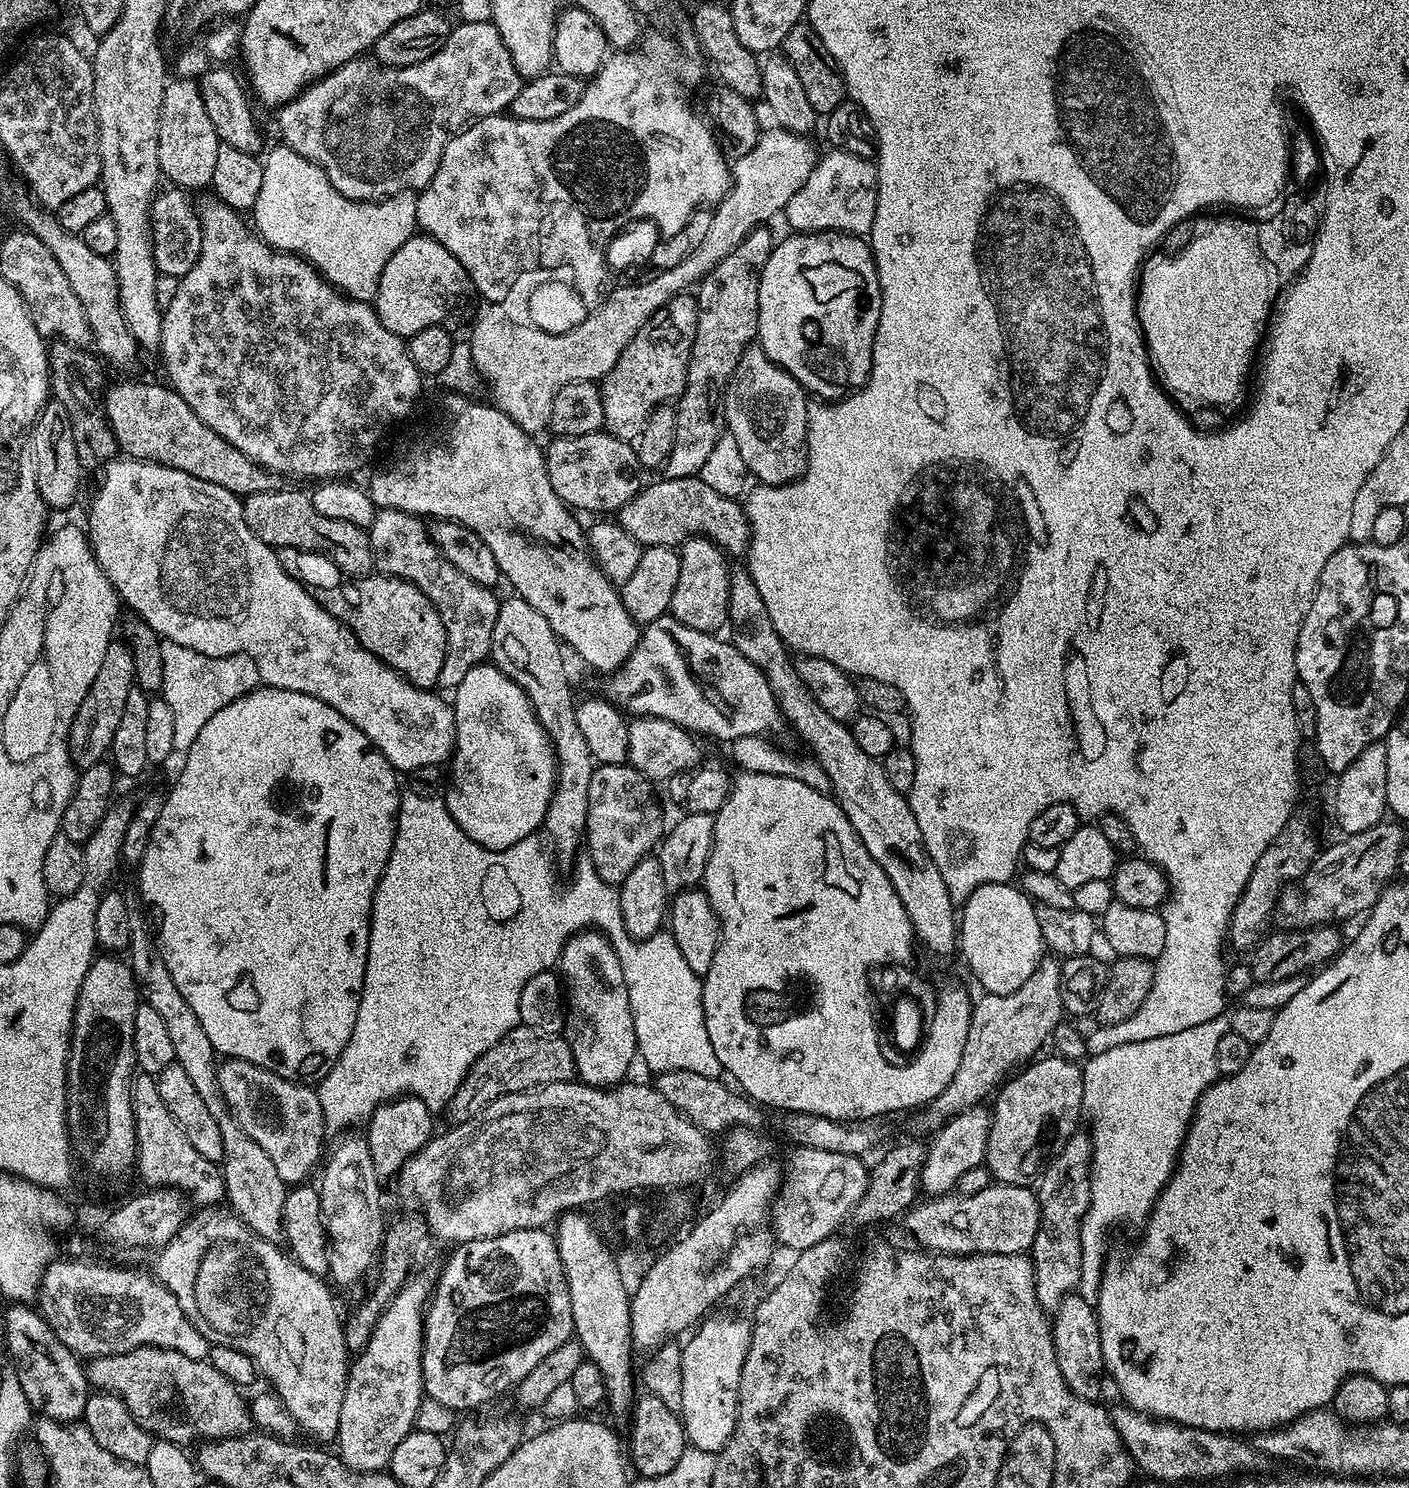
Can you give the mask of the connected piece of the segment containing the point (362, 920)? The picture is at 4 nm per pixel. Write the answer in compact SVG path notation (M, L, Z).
M257 686L253 692L248 692L242 698L230 702L230 706L222 706L222 710L218 710L218 714L214 714L214 718L210 718L210 722L206 722L206 726L202 726L198 738L194 738L188 751L183 753L182 760L184 760L184 765L181 766L180 773L177 774L176 781L172 784L172 789L164 796L162 814L158 814L158 822L154 822L152 841L146 846L146 854L138 865L138 871L140 871L138 891L145 909L150 913L156 945L160 947L162 954L162 962L166 962L166 967L170 970L170 978L174 978L174 986L178 986L178 990L182 993L182 998L186 998L190 1010L194 1010L198 1022L202 1022L202 1030L206 1030L206 1038L210 1038L212 1048L221 1057L254 1062L287 1080L319 1082L331 1070L334 1062L338 1062L342 1050L346 1050L346 1042L350 1042L350 1034L354 1034L354 1022L358 1018L358 1006L364 989L366 958L370 946L372 899L384 873L386 862L390 858L390 850L394 846L396 837L396 816L400 812L402 795L401 781L400 784L396 781L398 773L392 767L392 763L374 746L374 742L370 742L370 738L366 738L366 734L362 730L358 730L358 726L354 726L354 722L350 722L342 714L338 714L338 710L334 710L334 706L326 706L326 702L318 702L318 698L310 698L310 694L298 694L294 690L267 686Z

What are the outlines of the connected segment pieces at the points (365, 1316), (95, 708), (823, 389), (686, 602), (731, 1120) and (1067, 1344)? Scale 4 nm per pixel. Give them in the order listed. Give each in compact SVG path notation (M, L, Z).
M423 1215L406 1216L402 1220L396 1220L387 1225L382 1245L378 1253L378 1266L380 1264L380 1277L372 1288L372 1293L353 1310L347 1313L343 1321L344 1337L349 1353L359 1354L370 1342L370 1334L378 1322L378 1318L386 1310L386 1306L400 1292L400 1287L411 1280L417 1272L425 1267L428 1260L428 1251L434 1245L434 1237L428 1230L428 1223L424 1221Z
M113 642L106 650L94 683L90 686L86 698L82 698L82 706L78 706L78 714L74 716L74 722L70 726L68 749L77 769L83 770L99 764L111 753L114 734L118 731L118 721L122 719L124 703L135 682L136 670L131 650L123 642Z
M797 232L788 234L788 237L781 244L779 241L773 247L770 258L762 270L762 278L758 286L758 330L756 331L758 346L779 368L785 368L800 383L805 393L811 394L824 402L835 402L867 384L868 375L872 369L874 334L878 330L878 318L881 310L882 294L876 273L876 259L872 256L872 249L867 239L849 236L847 232Z
M689 536L678 548L678 586L674 586L674 598L670 615L678 622L694 630L719 633L728 622L729 557L707 536Z
M670 1070L659 1073L655 1077L654 1086L658 1094L662 1094L666 1102L670 1102L670 1106L674 1106L684 1116L694 1121L703 1132L724 1134L733 1128L759 1129L765 1113L739 1091L731 1092L722 1081L723 1079L714 1076L694 1074L694 1070Z
M1079 1294L1067 1296L1056 1308L1050 1323L1058 1368L1062 1370L1062 1376L1066 1378L1066 1386L1070 1386L1070 1390L1074 1390L1074 1394L1082 1398L1099 1401L1104 1380L1106 1384L1106 1369L1100 1341L1100 1323L1096 1317L1093 1301Z

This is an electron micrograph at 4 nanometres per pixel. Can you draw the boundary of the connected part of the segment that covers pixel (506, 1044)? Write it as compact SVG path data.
M518 1026L497 1044L490 1046L490 1050L486 1050L486 1054L482 1054L482 1058L478 1058L478 1062L470 1066L462 1086L458 1086L454 1098L450 1098L446 1109L449 1120L447 1123L455 1126L472 1119L475 1113L482 1111L490 1101L497 1100L499 1096L530 1092L533 1088L571 1080L575 1076L574 1054L563 1035Z

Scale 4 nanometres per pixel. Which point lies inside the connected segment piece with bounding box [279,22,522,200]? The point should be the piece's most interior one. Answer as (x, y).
(375, 131)

